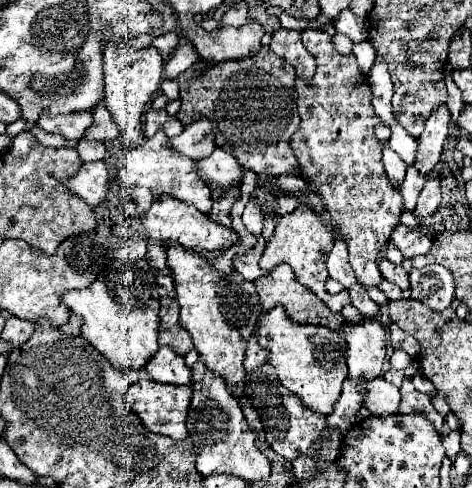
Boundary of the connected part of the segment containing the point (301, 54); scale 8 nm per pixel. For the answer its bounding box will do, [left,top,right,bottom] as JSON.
[269,29,316,83]

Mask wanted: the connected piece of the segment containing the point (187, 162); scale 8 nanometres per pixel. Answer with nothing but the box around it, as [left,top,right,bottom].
[117,131,213,215]

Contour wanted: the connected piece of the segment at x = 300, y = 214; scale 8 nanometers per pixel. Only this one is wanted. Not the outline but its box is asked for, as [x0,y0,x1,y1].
[259,203,351,311]

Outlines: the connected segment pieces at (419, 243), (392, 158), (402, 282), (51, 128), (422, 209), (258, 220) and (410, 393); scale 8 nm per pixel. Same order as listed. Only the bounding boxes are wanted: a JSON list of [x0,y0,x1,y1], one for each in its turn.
[[391,225,433,259],[383,147,409,189],[379,263,409,289],[39,111,93,141],[415,177,441,217],[243,201,263,237],[399,379,443,429]]

